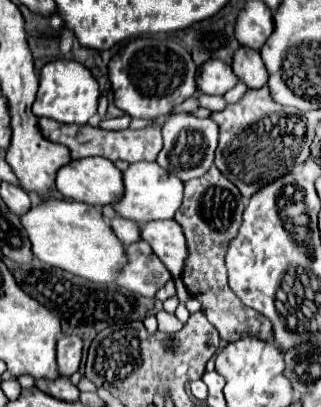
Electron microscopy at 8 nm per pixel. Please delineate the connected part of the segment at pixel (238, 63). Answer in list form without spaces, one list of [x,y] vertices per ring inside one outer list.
[[[240,46],[234,54],[234,62],[232,62],[232,70],[236,72],[236,76],[248,86],[248,88],[262,88],[268,80],[264,62],[260,58],[258,50]]]

